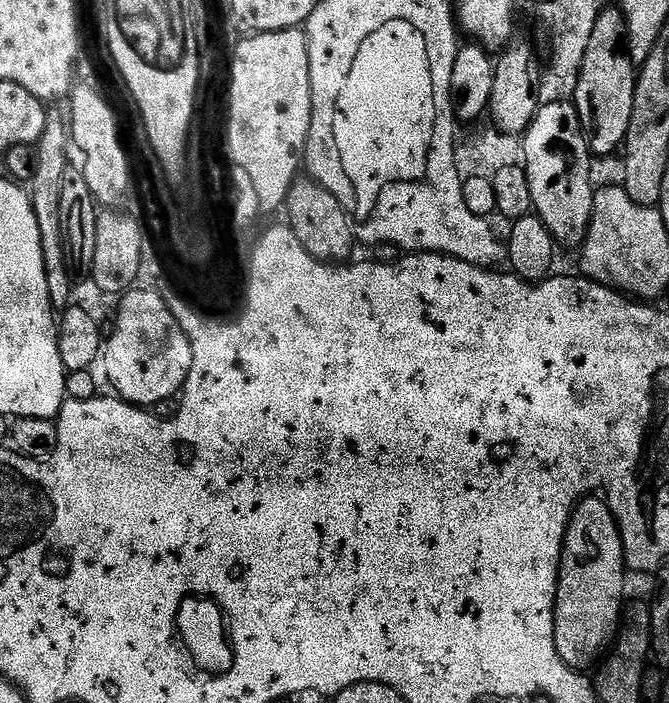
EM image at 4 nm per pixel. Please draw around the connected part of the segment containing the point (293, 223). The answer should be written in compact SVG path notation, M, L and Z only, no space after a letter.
M298 178L292 183L292 189L286 201L288 212L287 227L302 242L302 246L315 260L326 264L339 265L347 261L354 245L354 225L344 207L321 184L311 178Z

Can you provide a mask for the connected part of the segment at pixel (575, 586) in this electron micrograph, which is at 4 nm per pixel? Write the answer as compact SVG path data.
M598 496L583 497L573 509L564 536L563 554L560 559L559 586L556 588L555 610L552 629L555 632L555 649L559 657L572 669L585 671L587 667L603 653L603 646L608 638L613 637L619 629L624 602L624 543L621 540L620 528L616 517L607 501Z

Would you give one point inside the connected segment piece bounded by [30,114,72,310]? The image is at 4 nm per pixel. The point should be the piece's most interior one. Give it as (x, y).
(51, 151)

